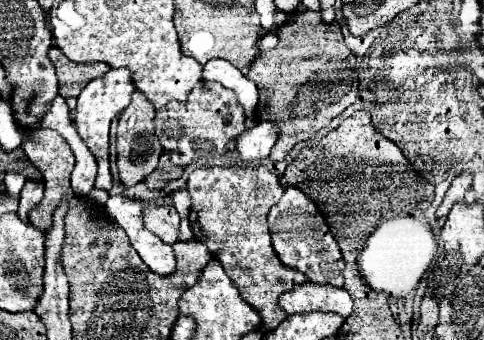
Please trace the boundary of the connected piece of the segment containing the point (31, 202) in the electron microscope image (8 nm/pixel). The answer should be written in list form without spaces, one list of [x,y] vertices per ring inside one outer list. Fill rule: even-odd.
[[[26,180],[24,188],[20,192],[20,204],[18,204],[18,212],[16,214],[20,216],[20,220],[26,220],[26,224],[28,224],[30,210],[34,206],[38,206],[40,200],[42,200],[42,190],[44,190],[42,184],[38,184],[34,180]]]

